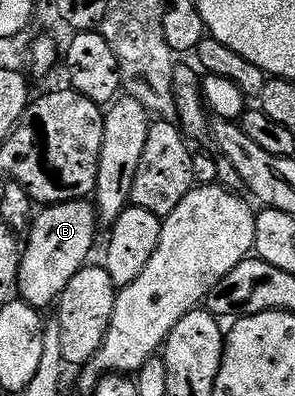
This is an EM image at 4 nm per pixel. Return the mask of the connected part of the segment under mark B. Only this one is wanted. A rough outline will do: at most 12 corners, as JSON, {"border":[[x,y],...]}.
{"border":[[87,199],[41,207],[20,257],[19,299],[55,305],[89,263]]}

